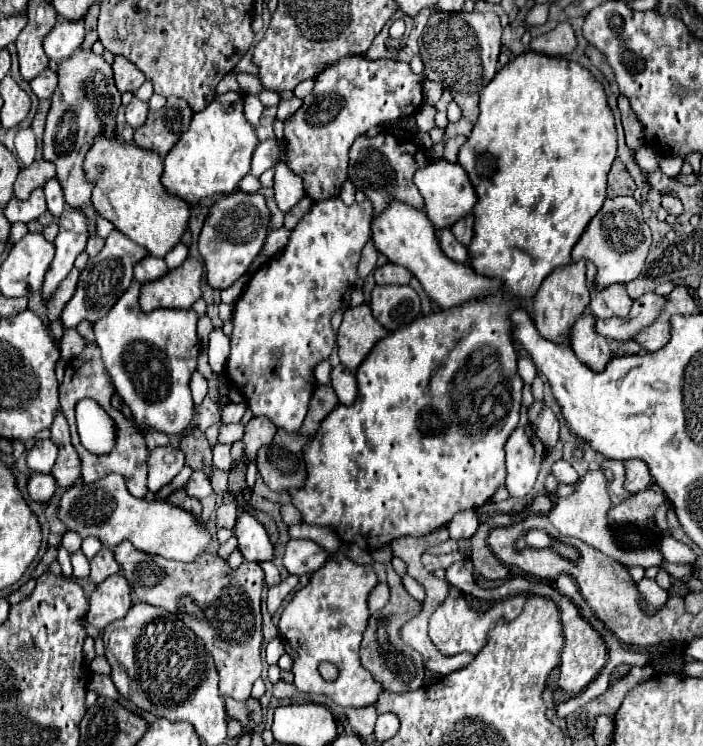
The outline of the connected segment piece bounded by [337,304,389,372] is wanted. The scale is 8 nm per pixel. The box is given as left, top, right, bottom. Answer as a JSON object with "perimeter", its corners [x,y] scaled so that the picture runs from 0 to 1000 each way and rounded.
{"perimeter":[[[522,408],[496,413],[488,421],[488,432],[479,445],[479,464],[482,480],[491,493],[505,499],[528,466],[553,448],[528,421]]]}

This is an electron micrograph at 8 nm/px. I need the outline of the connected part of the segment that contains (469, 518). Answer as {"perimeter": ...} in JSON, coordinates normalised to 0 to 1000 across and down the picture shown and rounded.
{"perimeter":[[[670,681],[670,684],[656,684],[650,686],[639,702],[633,702],[633,708],[639,710],[639,721],[642,724],[659,724],[659,721],[670,721],[676,716],[681,705],[681,697],[679,697],[679,686]]]}

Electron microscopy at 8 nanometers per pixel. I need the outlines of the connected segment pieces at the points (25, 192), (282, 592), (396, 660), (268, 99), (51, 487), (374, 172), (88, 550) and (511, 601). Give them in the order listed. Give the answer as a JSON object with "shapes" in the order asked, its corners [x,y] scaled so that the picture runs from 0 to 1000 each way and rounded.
{"shapes":[[[[55,214],[55,217],[47,217],[41,225],[30,228],[24,244],[21,244],[21,263],[36,268],[41,265],[41,260],[61,249],[67,241],[73,241],[78,236],[78,223],[75,217],[67,217],[67,214]]],[[[411,772],[408,777],[403,777],[400,783],[394,786],[385,786],[383,794],[380,794],[380,815],[383,815],[383,823],[391,823],[394,815],[400,812],[400,807],[405,804],[405,799],[422,786],[422,772]]],[[[545,732],[545,735],[536,735],[536,737],[528,737],[528,748],[533,753],[542,753],[550,759],[550,783],[556,788],[556,802],[550,807],[550,812],[539,820],[536,828],[525,828],[525,839],[516,850],[516,861],[514,861],[514,890],[516,895],[522,895],[531,909],[536,914],[545,917],[545,925],[550,928],[582,928],[582,925],[593,925],[599,917],[602,917],[602,906],[605,906],[605,895],[602,895],[602,887],[599,887],[599,879],[593,874],[587,874],[585,869],[573,866],[565,855],[568,850],[568,842],[585,831],[587,826],[593,826],[602,815],[602,807],[593,807],[573,786],[570,775],[562,769],[559,759],[556,759],[556,737],[553,732]]],[[[374,121],[368,126],[368,134],[377,139],[377,142],[397,142],[400,137],[400,123],[397,121]]],[[[44,635],[44,643],[38,649],[38,660],[50,673],[70,673],[78,662],[78,654],[78,643],[64,635]]],[[[536,180],[531,185],[511,182],[496,204],[496,241],[511,252],[531,273],[531,290],[542,287],[559,268],[576,271],[593,282],[605,282],[605,271],[587,244],[587,233],[596,225],[593,204],[607,204],[587,190],[570,190],[556,180]]],[[[121,721],[121,724],[118,724],[118,732],[115,732],[118,743],[121,743],[127,751],[129,751],[144,735],[147,735],[147,727],[144,727],[141,721]]],[[[644,788],[639,794],[639,799],[636,799],[636,807],[630,807],[619,818],[619,823],[613,826],[613,831],[610,831],[610,855],[622,863],[624,874],[630,874],[630,877],[656,877],[656,874],[679,877],[690,866],[690,850],[693,850],[696,834],[704,834],[713,826],[718,826],[718,828],[735,828],[744,820],[747,807],[750,807],[750,799],[738,796],[738,799],[727,799],[727,802],[710,804],[696,818],[684,820],[684,818],[673,818],[664,810],[661,796],[656,791]]]]}

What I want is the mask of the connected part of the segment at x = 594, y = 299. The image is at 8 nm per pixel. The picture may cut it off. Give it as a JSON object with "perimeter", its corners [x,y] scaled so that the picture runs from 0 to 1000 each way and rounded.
{"perimeter":[[[835,354],[835,389],[838,389],[838,416],[849,426],[889,424],[898,416],[900,402],[892,397],[886,381],[863,383],[858,389],[846,386],[846,357]]]}

